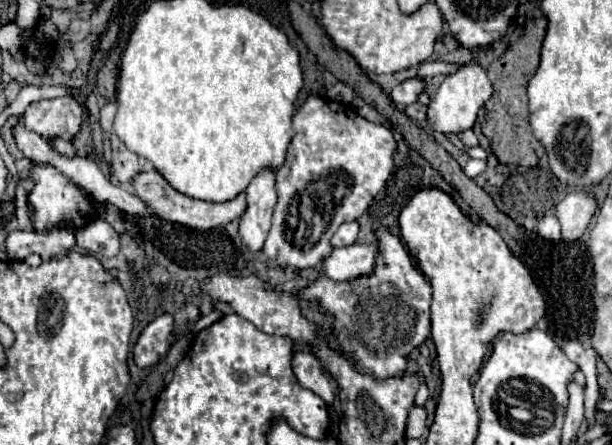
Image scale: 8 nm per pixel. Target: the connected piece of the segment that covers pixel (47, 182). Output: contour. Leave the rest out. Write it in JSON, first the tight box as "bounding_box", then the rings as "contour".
{"bounding_box":[27,165,93,231],"contour":[[[35,165],[31,169],[31,179],[35,181],[33,189],[27,195],[29,205],[33,207],[33,223],[37,231],[47,231],[53,229],[65,221],[83,227],[87,225],[85,215],[89,215],[93,211],[91,201],[87,199],[87,193],[81,187],[75,187],[75,183],[67,183],[67,179],[63,179],[63,175],[59,175],[59,171],[55,171],[55,167],[39,167]]]}

